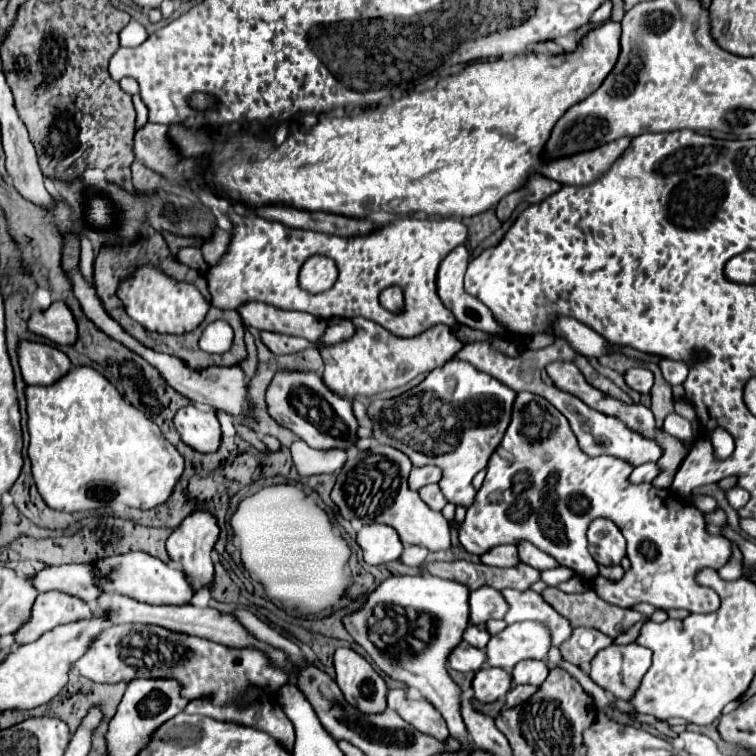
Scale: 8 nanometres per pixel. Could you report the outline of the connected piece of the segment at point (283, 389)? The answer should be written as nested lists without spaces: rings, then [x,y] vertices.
[[[278,373],[270,383],[266,401],[270,415],[290,431],[294,431],[302,441],[314,449],[352,449],[358,441],[358,421],[352,413],[352,401],[326,391],[320,375],[314,373]]]

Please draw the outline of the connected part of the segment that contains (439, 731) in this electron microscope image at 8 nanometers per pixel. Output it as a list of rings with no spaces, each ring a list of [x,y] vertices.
[[[392,689],[388,693],[388,707],[420,733],[436,737],[438,741],[446,741],[450,737],[446,721],[426,699],[412,699],[406,695],[406,691]]]

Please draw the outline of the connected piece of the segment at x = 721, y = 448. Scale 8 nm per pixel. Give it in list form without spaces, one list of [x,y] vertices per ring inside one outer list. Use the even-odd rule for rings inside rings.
[[[716,427],[710,435],[710,441],[714,448],[716,459],[726,459],[734,451],[734,439],[730,433],[726,433],[722,427]]]

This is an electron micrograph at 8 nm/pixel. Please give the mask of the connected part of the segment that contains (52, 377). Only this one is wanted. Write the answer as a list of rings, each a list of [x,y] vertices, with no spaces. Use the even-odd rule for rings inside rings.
[[[20,343],[20,369],[26,385],[54,385],[72,365],[66,353],[40,343]]]

